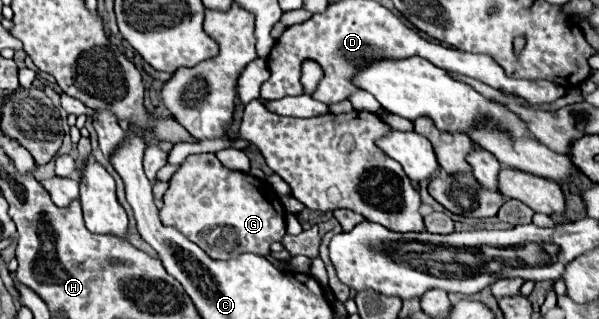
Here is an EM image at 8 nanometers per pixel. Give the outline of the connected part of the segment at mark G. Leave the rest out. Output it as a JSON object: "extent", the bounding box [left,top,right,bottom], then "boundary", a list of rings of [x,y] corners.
{"extent":[160,154,286,260],"boundary":[[[196,154],[184,160],[184,164],[170,180],[170,188],[164,194],[164,208],[160,210],[160,222],[164,226],[172,226],[178,232],[182,232],[188,240],[198,244],[212,260],[230,260],[244,252],[260,256],[270,254],[270,246],[274,242],[280,242],[286,234],[284,216],[284,208],[278,196],[272,192],[272,188],[268,188],[262,180],[250,174],[222,166],[214,154]]]}

